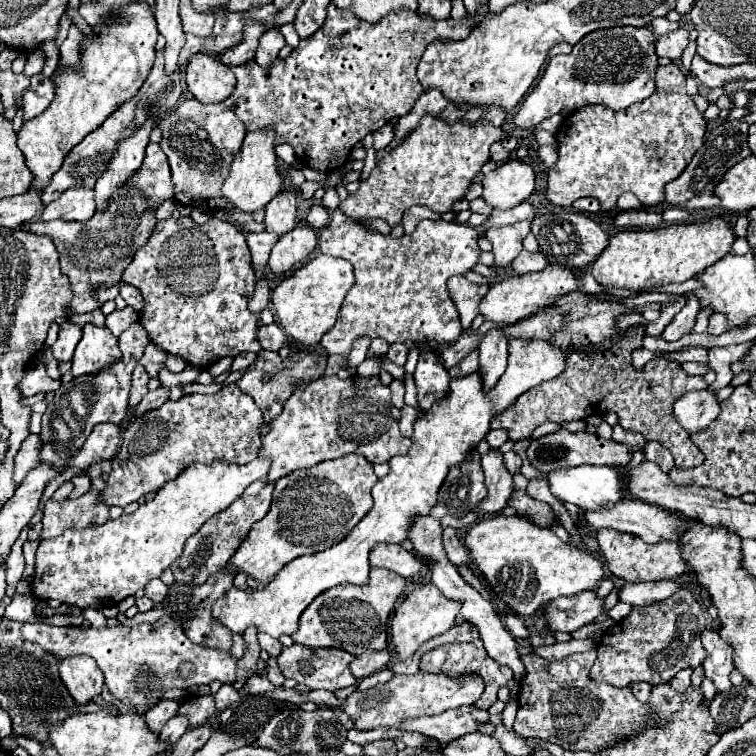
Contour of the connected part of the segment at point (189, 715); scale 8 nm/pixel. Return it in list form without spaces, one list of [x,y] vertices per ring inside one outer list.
[[[207,694],[207,696],[191,696],[183,700],[177,714],[189,720],[189,728],[197,728],[197,726],[207,724],[215,712],[217,712],[215,698],[213,694]]]

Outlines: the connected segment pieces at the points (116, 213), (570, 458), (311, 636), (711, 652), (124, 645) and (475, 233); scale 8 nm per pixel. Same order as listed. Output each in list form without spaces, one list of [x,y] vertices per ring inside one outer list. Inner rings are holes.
[[[149,142],[147,156],[141,168],[135,172],[129,184],[125,184],[125,188],[121,188],[121,192],[113,196],[109,208],[103,214],[95,214],[87,224],[71,224],[63,220],[55,220],[55,222],[37,220],[37,222],[19,226],[21,230],[31,230],[53,238],[61,254],[61,270],[69,276],[71,288],[75,292],[73,302],[69,304],[67,318],[75,312],[83,314],[99,308],[99,302],[89,292],[101,284],[113,286],[119,282],[123,270],[129,266],[129,260],[133,258],[133,252],[137,252],[137,248],[145,244],[153,224],[157,224],[155,220],[157,206],[167,198],[173,198],[171,168],[161,146]]]
[[[561,428],[561,430],[553,432],[553,434],[531,440],[531,444],[527,448],[527,460],[541,474],[549,474],[549,472],[559,470],[559,468],[573,468],[573,466],[581,466],[581,464],[603,464],[603,466],[623,468],[623,466],[629,464],[631,452],[623,444],[617,444],[613,440],[603,440],[597,434],[569,432],[569,430]]]
[[[371,568],[369,582],[363,586],[339,584],[321,592],[301,614],[299,630],[291,636],[297,644],[309,648],[341,648],[353,656],[363,652],[379,652],[387,648],[387,620],[395,604],[405,594],[407,580],[385,570]],[[349,602],[361,602],[361,608],[347,608]]]
[[[707,628],[701,634],[701,640],[703,640],[703,646],[707,650],[707,658],[703,660],[705,678],[713,680],[717,692],[731,690],[733,684],[729,680],[729,674],[735,668],[733,658],[731,658],[733,648],[725,640],[721,640],[721,636],[717,634],[715,628]]]
[[[161,616],[155,622],[143,622],[135,628],[129,626],[115,626],[115,628],[81,628],[81,626],[49,626],[43,622],[25,622],[21,628],[21,634],[25,640],[35,642],[39,646],[43,646],[45,652],[49,652],[51,656],[57,658],[57,662],[63,662],[69,656],[91,656],[97,666],[101,668],[103,676],[105,676],[105,686],[109,688],[111,696],[121,700],[123,704],[135,708],[149,708],[155,706],[155,702],[159,702],[159,698],[167,692],[167,690],[189,689],[191,686],[208,685],[213,680],[221,680],[223,684],[233,684],[233,676],[235,676],[235,668],[237,668],[237,658],[235,656],[225,656],[225,652],[213,652],[207,648],[201,648],[199,644],[193,644],[185,634],[183,628],[171,618],[171,616]],[[181,662],[193,662],[195,664],[195,676],[193,678],[181,678],[179,676],[179,664]]]
[[[337,208],[331,222],[319,236],[319,250],[329,256],[345,258],[353,264],[355,284],[345,296],[335,326],[323,336],[321,348],[327,354],[349,358],[353,342],[361,336],[369,340],[383,338],[393,342],[437,342],[453,344],[463,334],[459,314],[447,294],[447,278],[465,274],[479,260],[479,230],[459,222],[423,220],[411,236],[391,238],[377,232],[365,232]]]

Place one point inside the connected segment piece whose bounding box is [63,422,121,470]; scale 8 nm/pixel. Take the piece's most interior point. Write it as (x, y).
(102, 444)

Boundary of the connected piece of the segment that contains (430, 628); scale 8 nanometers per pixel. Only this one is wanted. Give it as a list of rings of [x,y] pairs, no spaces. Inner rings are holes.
[[[435,584],[415,588],[403,602],[397,604],[395,614],[391,618],[391,648],[397,660],[411,658],[427,640],[445,634],[455,626],[455,616],[459,612],[459,604],[445,600]]]

